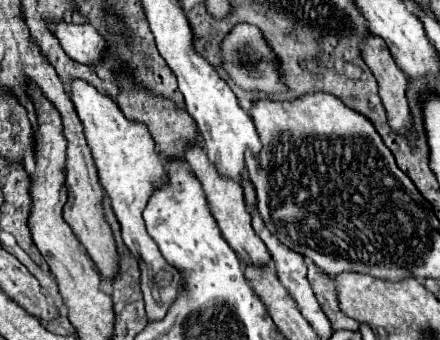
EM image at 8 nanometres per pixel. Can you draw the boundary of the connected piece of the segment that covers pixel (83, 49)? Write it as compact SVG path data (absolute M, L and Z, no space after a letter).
M48 24L58 38L62 50L80 64L96 64L106 48L106 40L94 30L92 24Z

